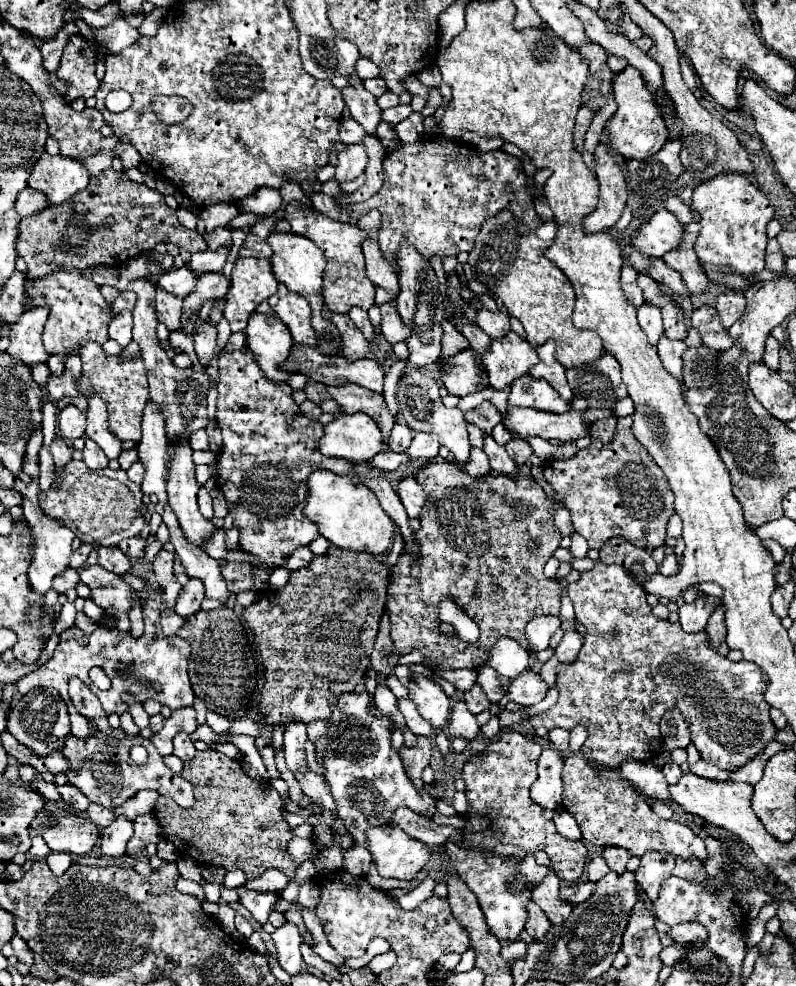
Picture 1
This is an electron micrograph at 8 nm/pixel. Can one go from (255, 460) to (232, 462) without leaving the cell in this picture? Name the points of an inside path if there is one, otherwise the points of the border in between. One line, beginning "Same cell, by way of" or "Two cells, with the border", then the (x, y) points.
Same cell, by way of (243, 460)

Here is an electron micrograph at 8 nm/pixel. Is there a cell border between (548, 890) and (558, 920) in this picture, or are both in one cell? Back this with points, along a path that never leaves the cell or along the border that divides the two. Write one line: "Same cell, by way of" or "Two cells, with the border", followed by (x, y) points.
Same cell, by way of (550, 905)

